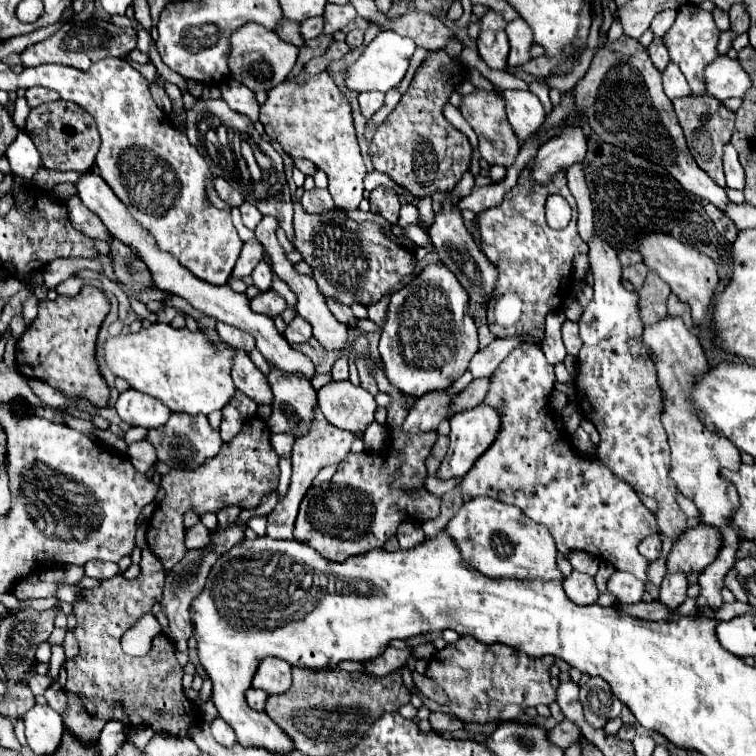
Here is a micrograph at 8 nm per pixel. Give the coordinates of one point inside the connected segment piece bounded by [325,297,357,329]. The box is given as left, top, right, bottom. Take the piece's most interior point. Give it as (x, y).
(342, 312)

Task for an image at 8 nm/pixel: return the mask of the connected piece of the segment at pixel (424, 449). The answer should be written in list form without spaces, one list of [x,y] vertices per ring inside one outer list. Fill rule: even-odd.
[[[383,371],[375,373],[375,381],[381,391],[393,397],[393,405],[387,409],[390,440],[387,448],[377,454],[349,453],[347,459],[341,461],[339,473],[331,481],[307,491],[295,521],[295,539],[307,543],[331,561],[345,561],[347,557],[383,547],[383,543],[395,535],[403,519],[415,517],[427,521],[439,517],[441,511],[441,499],[427,493],[423,487],[423,479],[427,475],[425,459],[437,439],[437,433],[401,433],[401,423],[407,417],[407,409],[403,407],[403,393],[387,381]],[[411,485],[421,485],[421,491],[413,489]]]

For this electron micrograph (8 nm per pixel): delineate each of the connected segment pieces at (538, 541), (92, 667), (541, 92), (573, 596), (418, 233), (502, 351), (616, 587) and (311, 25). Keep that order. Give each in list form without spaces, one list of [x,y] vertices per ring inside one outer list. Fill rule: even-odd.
[[[473,497],[447,523],[447,533],[455,539],[463,559],[487,577],[513,579],[563,579],[555,565],[555,541],[547,527],[529,519],[519,507],[489,497]]]
[[[149,549],[141,553],[141,573],[135,579],[125,579],[123,575],[115,575],[107,579],[97,589],[87,589],[83,601],[75,603],[75,637],[79,641],[79,655],[65,663],[67,683],[65,691],[69,697],[69,709],[63,715],[63,723],[67,731],[71,731],[77,739],[85,743],[95,743],[95,717],[89,717],[85,707],[79,701],[79,695],[85,695],[97,707],[97,719],[117,719],[113,715],[113,705],[123,709],[121,719],[125,717],[131,725],[151,725],[155,731],[169,731],[175,735],[189,737],[189,727],[197,723],[199,711],[191,701],[183,695],[181,677],[183,667],[175,657],[175,647],[169,643],[167,635],[159,633],[153,637],[153,645],[143,657],[129,657],[121,649],[121,635],[131,629],[155,603],[161,601],[165,569],[159,563],[159,557]],[[155,711],[163,711],[165,715],[155,719]]]
[[[533,81],[531,85],[529,85],[529,91],[531,93],[535,93],[539,99],[541,99],[541,103],[543,103],[543,107],[545,107],[545,111],[547,113],[551,113],[551,101],[549,101],[549,87],[547,87],[547,83],[537,83],[537,81]]]
[[[573,571],[569,577],[563,579],[563,589],[567,597],[577,605],[591,605],[597,601],[597,595],[599,595],[595,587],[595,579],[579,571]]]
[[[407,225],[407,227],[401,227],[401,231],[403,231],[403,235],[407,235],[409,239],[413,239],[417,245],[425,245],[427,243],[427,235],[421,231],[421,227],[417,227],[417,225]]]
[[[511,337],[511,339],[495,339],[491,345],[487,345],[485,349],[479,349],[475,353],[475,357],[471,359],[469,371],[473,375],[473,379],[481,379],[481,377],[489,377],[499,363],[511,353],[511,349],[515,349],[523,339],[519,337]]]
[[[615,571],[609,581],[607,581],[607,589],[609,593],[613,593],[621,603],[639,603],[643,599],[645,593],[645,583],[637,581],[631,573],[623,573],[623,571]]]
[[[311,17],[307,21],[303,21],[301,25],[301,35],[309,41],[309,39],[315,39],[317,35],[323,33],[323,17]]]

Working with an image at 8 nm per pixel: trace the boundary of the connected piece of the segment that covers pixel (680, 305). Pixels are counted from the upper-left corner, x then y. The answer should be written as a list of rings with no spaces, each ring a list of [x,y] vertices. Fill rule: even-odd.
[[[671,293],[671,295],[669,295],[669,301],[667,301],[667,309],[669,309],[669,313],[671,313],[671,315],[679,315],[679,317],[683,317],[683,319],[687,321],[687,327],[691,327],[689,307],[687,307],[687,303],[679,301],[679,297],[677,297],[675,293]]]

